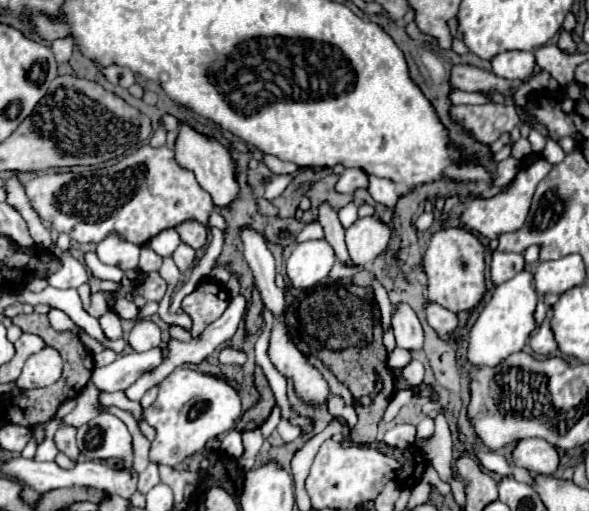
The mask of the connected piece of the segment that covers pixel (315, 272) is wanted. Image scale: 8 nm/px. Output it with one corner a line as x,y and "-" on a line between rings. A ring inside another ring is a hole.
307,240
295,246
287,258
287,276
293,288
310,290
329,276
335,264
335,252
327,240

